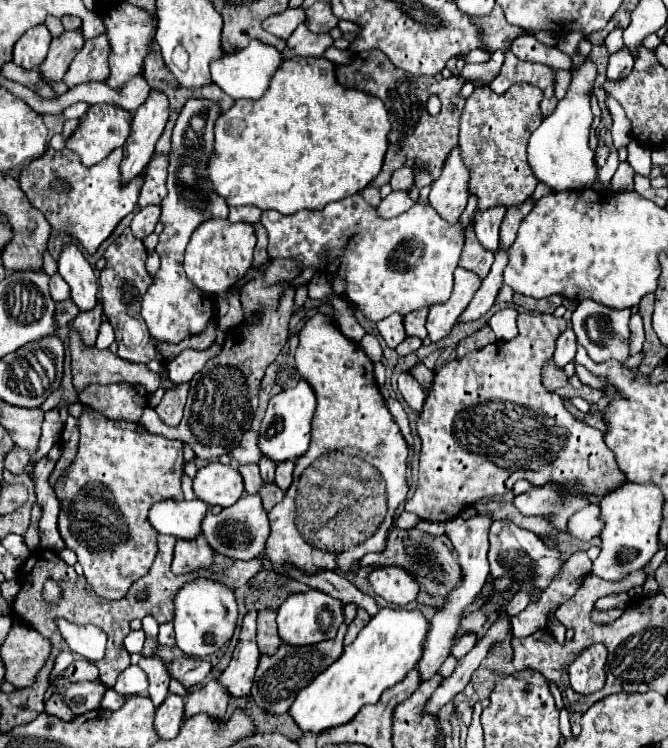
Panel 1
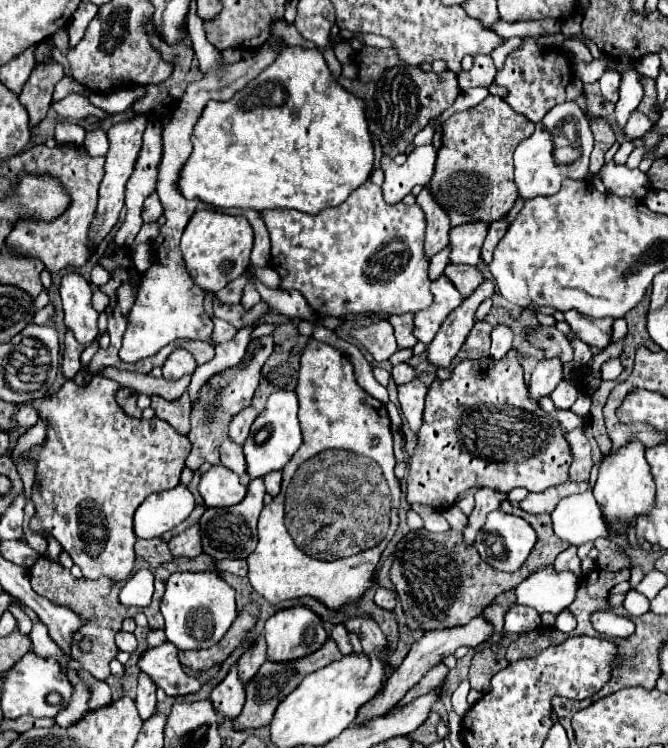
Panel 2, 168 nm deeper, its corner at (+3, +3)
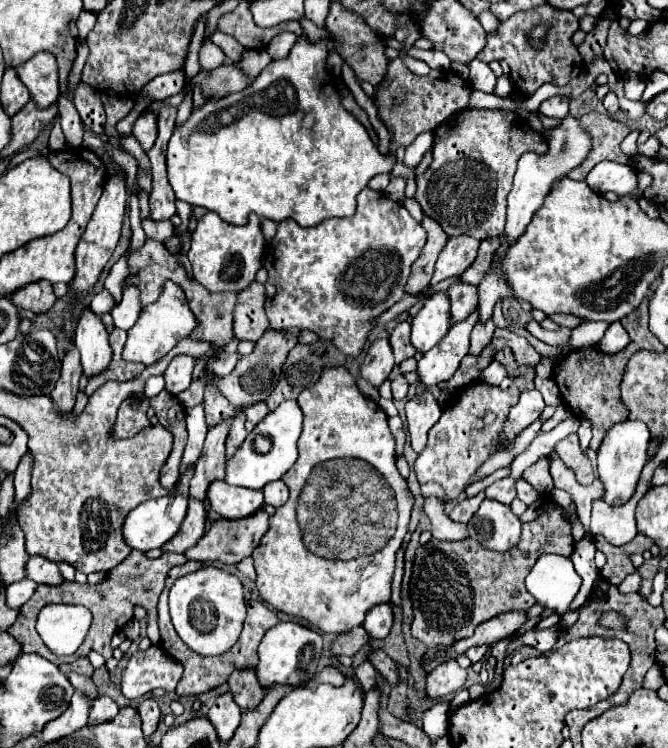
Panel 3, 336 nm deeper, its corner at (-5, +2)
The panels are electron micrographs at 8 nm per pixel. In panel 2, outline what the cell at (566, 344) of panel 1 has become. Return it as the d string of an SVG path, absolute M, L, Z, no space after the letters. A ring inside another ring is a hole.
M543 359L535 367L531 379L529 379L529 399L539 401L541 397L549 395L557 383L563 379L563 365L559 359Z

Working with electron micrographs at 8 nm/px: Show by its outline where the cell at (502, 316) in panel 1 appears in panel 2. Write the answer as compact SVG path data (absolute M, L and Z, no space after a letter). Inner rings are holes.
M505 325L495 327L491 333L491 359L503 359L503 355L511 349L511 341L513 341L513 333L509 327L505 327Z

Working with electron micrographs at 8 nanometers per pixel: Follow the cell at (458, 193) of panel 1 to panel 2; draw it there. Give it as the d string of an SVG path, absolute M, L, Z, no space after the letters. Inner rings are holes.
M423 189L417 195L417 205L423 209L425 219L427 219L427 231L425 231L425 257L431 259L435 253L447 247L449 243L449 217L447 213L433 203L435 199L429 195L427 189Z

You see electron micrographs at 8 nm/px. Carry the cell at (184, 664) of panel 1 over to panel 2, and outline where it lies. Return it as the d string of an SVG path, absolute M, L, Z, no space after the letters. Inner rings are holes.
M163 643L155 649L147 649L139 661L137 667L147 673L157 687L161 687L167 695L191 695L201 689L201 683L187 675L177 659L177 651L171 649L171 643Z

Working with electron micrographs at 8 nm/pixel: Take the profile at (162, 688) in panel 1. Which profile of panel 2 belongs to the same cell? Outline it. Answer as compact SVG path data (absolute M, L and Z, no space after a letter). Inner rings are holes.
M141 673L141 675L139 675L139 687L137 687L135 703L137 703L137 709L139 709L143 721L147 721L147 719L153 715L153 711L155 711L155 705L157 705L155 691L157 691L157 687L155 687L153 681L149 679L149 675Z

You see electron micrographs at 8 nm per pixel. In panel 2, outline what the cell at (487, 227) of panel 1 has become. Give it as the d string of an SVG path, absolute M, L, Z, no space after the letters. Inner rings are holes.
M485 223L459 225L449 231L449 263L477 265L481 259L481 245L487 235Z

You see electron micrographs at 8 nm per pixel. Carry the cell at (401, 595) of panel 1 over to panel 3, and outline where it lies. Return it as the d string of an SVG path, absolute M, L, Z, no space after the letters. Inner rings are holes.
M377 604L375 608L369 610L369 614L363 622L363 628L373 638L385 638L391 630L391 624L393 624L391 604Z

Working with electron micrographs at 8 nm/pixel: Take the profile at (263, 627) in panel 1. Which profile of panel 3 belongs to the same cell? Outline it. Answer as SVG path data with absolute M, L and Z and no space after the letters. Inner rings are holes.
M245 668L245 670L237 670L229 676L229 690L233 692L237 704L247 710L247 708L255 708L263 696L265 696L265 688L261 688L259 678L255 674L253 668Z

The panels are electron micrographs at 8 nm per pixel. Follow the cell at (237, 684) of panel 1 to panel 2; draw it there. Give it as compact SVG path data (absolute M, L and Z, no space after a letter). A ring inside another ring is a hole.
M233 667L229 675L211 691L209 699L213 709L225 719L235 719L241 713L245 703L245 689L237 679L237 667Z

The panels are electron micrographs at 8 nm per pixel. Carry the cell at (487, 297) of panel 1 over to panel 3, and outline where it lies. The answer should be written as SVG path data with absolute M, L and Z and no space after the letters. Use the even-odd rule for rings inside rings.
M473 310L469 318L455 322L453 328L437 342L437 346L433 346L433 350L429 350L419 360L417 372L425 386L445 382L455 374L459 362L469 352L469 336L477 320L479 320L479 312Z

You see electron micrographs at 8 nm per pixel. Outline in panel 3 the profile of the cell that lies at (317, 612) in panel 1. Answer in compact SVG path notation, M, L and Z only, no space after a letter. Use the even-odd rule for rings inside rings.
M279 622L263 636L259 644L259 664L255 670L261 686L265 688L269 688L271 684L297 686L301 682L307 682L317 672L321 652L323 652L323 638L319 632L309 630L297 622Z

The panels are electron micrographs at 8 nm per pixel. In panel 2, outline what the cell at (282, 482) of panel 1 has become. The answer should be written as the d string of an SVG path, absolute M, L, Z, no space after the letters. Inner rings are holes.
M273 471L273 473L265 475L263 477L263 483L265 483L265 491L271 497L277 497L279 495L279 489L281 489L281 471Z

